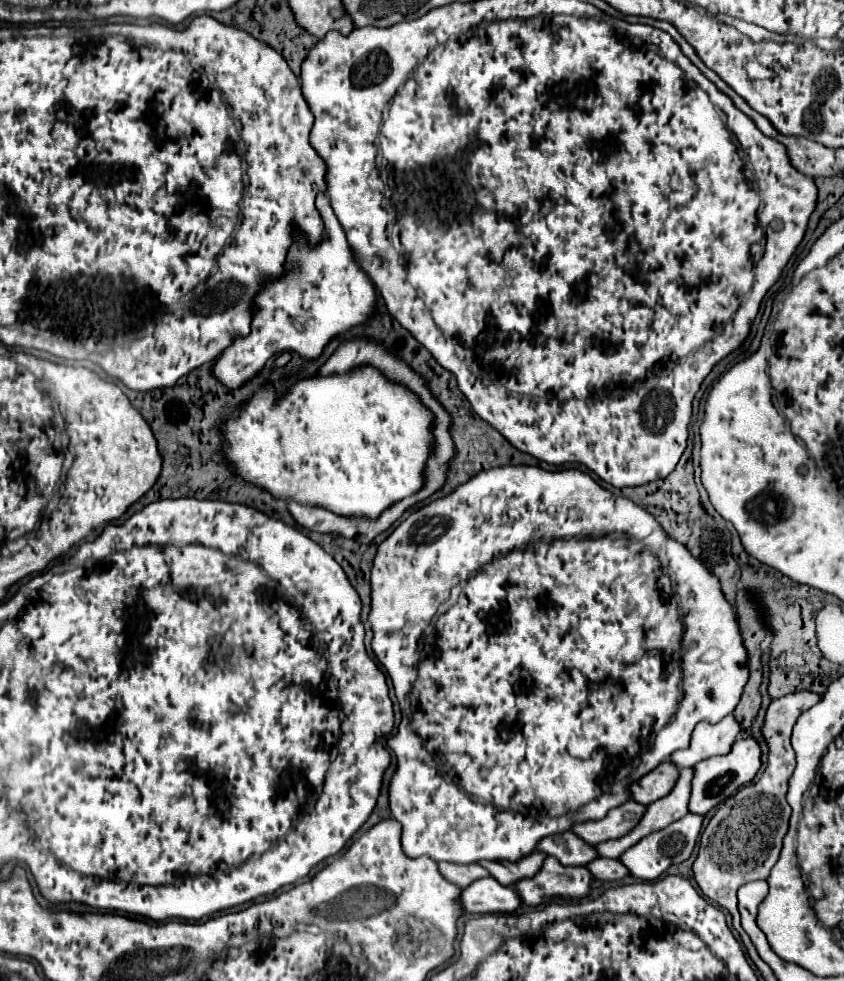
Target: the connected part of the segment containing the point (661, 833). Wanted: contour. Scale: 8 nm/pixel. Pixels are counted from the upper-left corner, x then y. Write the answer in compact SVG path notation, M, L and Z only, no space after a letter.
M688 814L682 820L672 822L664 830L658 830L656 834L652 832L646 838L642 838L636 846L632 846L630 850L626 850L620 856L620 860L630 870L632 876L636 876L640 880L656 880L672 864L680 864L680 862L684 862L684 860L690 858L692 850L696 848L696 840L700 836L700 830L702 830L702 822L704 822L704 816L700 816L700 814Z

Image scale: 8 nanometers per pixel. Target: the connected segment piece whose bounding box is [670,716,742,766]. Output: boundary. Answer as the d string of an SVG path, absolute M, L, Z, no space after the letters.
M726 716L718 724L700 722L692 734L692 742L686 750L678 750L670 756L676 766L696 766L710 756L724 756L732 750L736 736L740 734L740 724L734 716Z

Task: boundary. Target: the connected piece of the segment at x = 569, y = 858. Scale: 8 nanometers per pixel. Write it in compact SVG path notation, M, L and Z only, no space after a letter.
M564 832L564 834L554 834L548 836L540 842L538 850L546 852L548 856L554 856L562 864L570 866L586 866L588 862L596 860L596 848L582 838L578 838L574 832Z

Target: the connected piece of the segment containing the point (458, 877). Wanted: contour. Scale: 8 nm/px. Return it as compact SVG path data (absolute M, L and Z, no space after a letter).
M440 862L440 872L460 888L470 886L474 880L486 878L488 870L484 870L480 864L452 864L452 862Z

